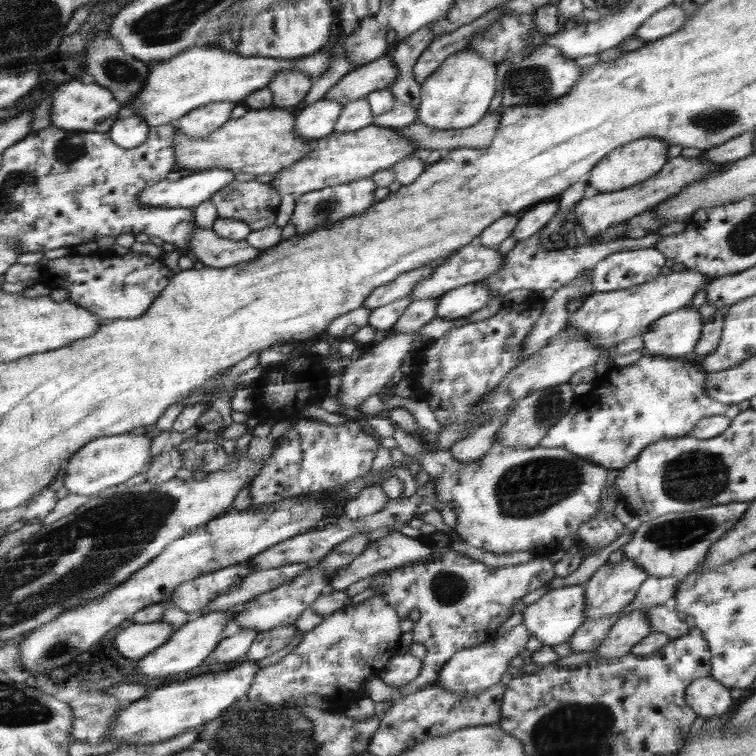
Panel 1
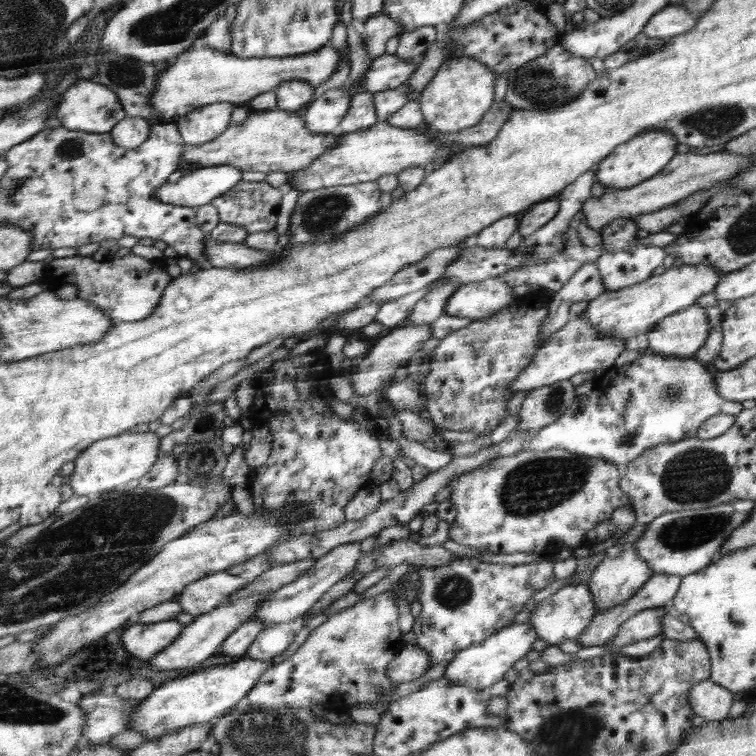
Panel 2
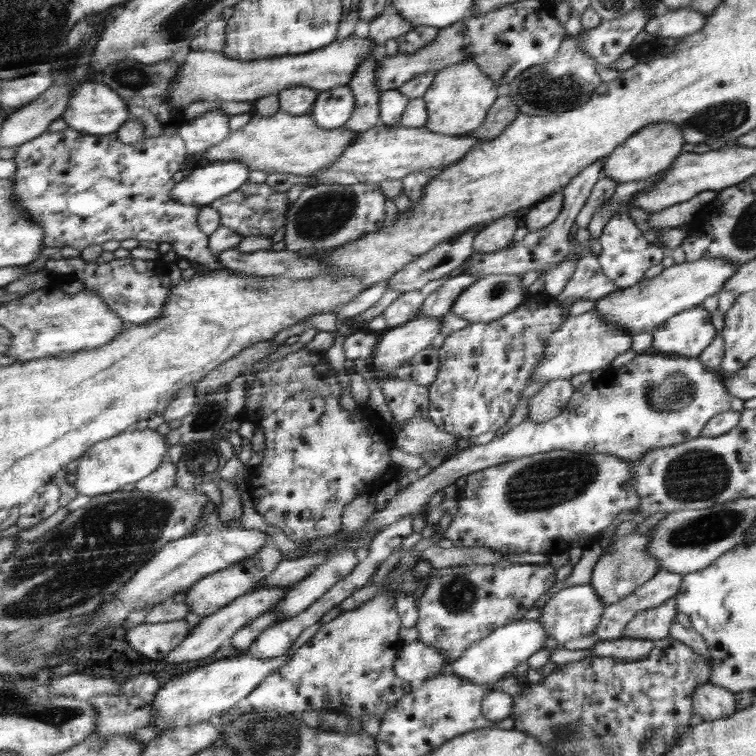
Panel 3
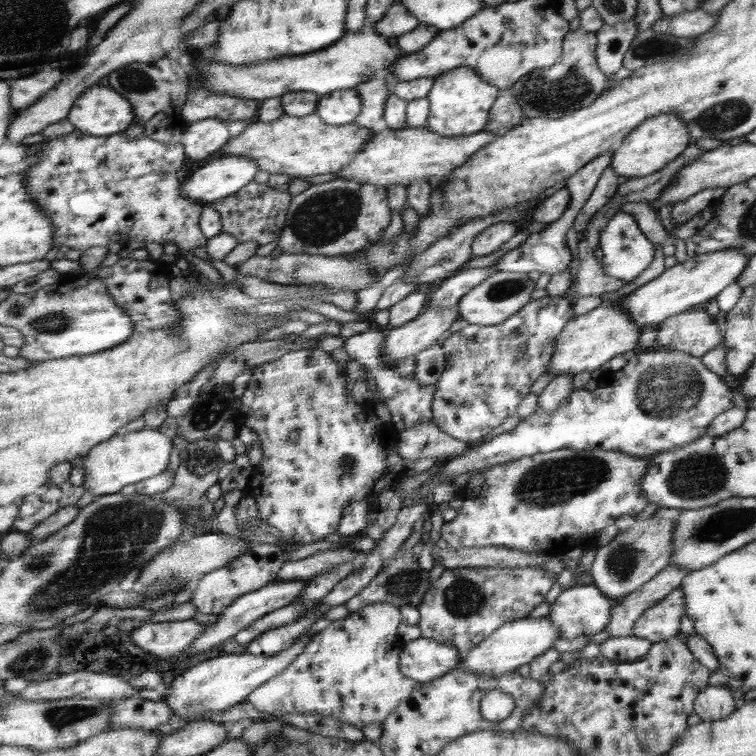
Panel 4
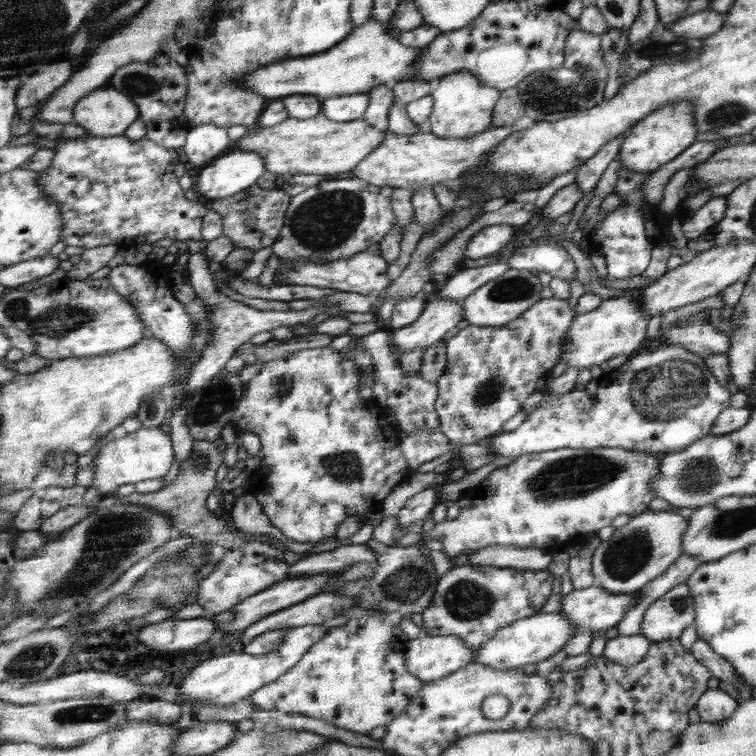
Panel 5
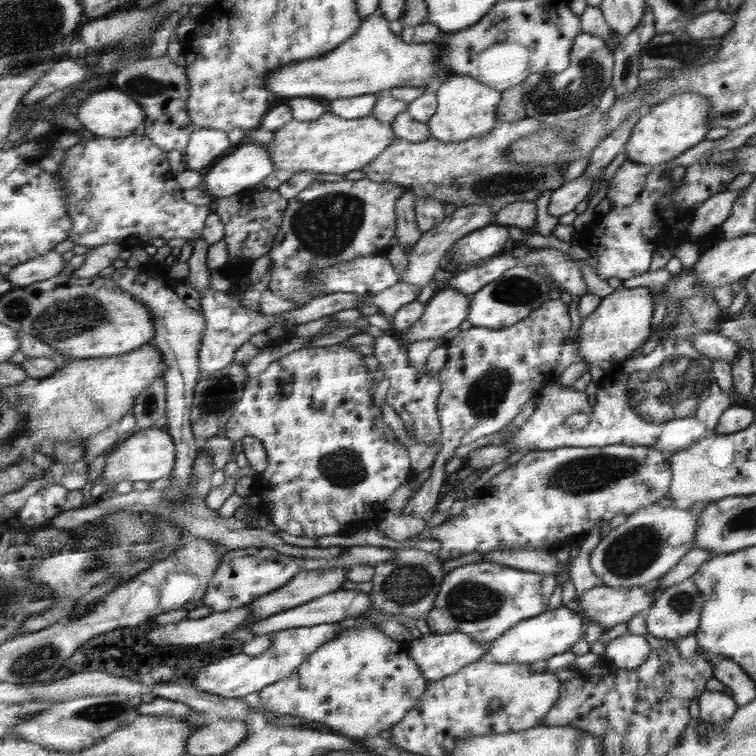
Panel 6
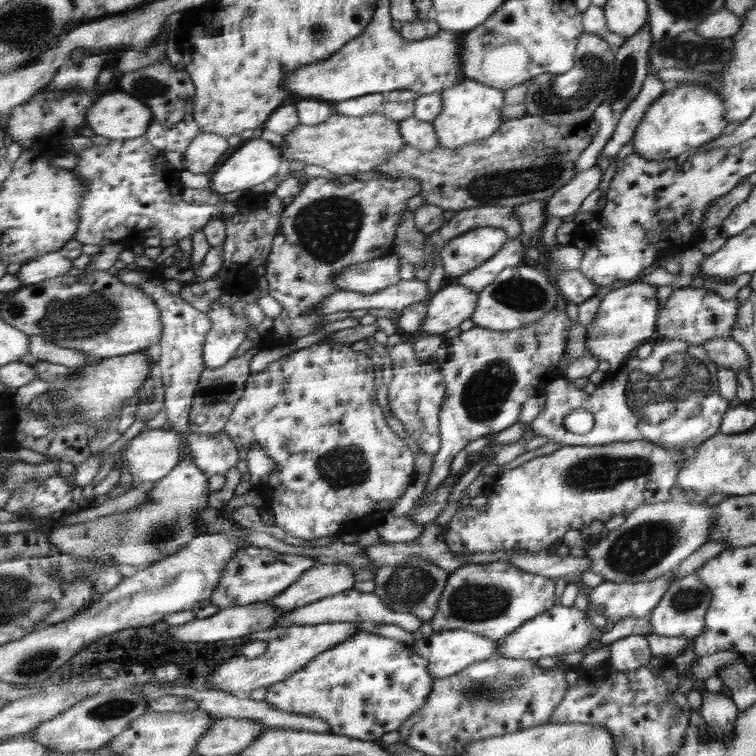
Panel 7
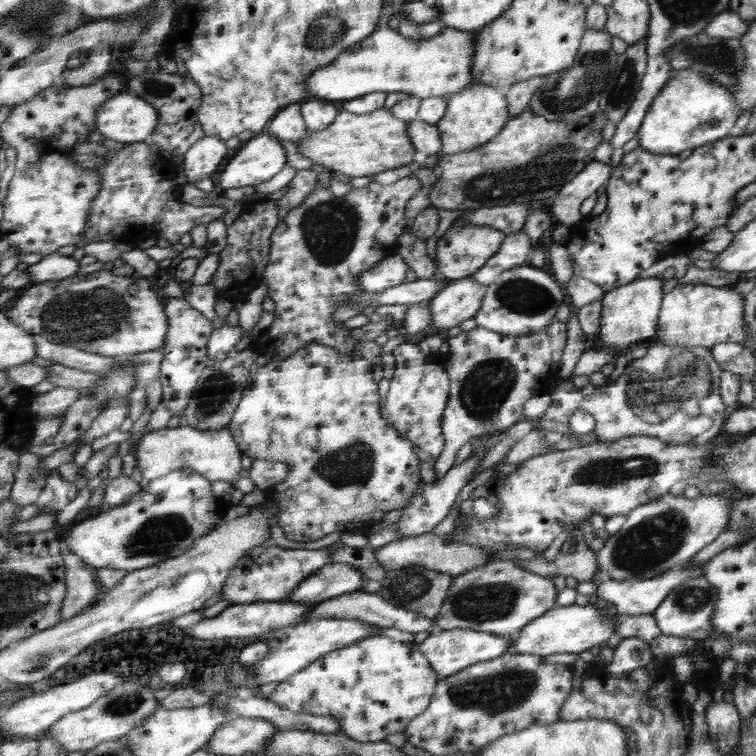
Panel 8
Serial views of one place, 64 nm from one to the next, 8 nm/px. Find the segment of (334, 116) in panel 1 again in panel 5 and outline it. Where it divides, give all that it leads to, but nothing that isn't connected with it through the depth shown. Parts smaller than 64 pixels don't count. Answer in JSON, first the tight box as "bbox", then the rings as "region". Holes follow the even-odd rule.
{"bbox":[320,94,370,122],"region":[[[344,94],[339,97],[322,98],[320,112],[336,122],[360,119],[370,104],[370,95]]]}

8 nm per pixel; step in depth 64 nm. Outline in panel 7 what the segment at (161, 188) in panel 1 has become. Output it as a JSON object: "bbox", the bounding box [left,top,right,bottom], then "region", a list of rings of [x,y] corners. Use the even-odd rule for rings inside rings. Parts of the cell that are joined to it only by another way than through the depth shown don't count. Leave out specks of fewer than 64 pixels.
{"bbox":[212,134,285,196],"region":[[[257,134],[239,148],[213,176],[212,190],[220,196],[270,180],[285,168],[280,147]]]}

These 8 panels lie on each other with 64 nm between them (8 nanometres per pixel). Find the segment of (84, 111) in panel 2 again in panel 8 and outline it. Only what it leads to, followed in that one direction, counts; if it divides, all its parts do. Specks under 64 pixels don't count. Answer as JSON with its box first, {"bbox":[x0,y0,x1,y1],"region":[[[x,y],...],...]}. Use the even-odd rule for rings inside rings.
{"bbox":[99,92,160,143],"region":[[[130,92],[108,100],[99,112],[99,132],[122,143],[148,141],[160,126],[160,109]]]}

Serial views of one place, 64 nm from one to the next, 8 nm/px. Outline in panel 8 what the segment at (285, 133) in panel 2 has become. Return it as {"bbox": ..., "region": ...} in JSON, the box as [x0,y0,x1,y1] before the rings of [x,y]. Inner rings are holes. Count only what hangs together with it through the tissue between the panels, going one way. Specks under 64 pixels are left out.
{"bbox":[296,107,420,177],"region":[[[382,107],[368,114],[340,111],[326,130],[306,130],[306,136],[296,142],[298,150],[316,164],[334,173],[350,177],[368,177],[385,170],[409,165],[420,158],[410,137],[410,122],[396,118]]]}

